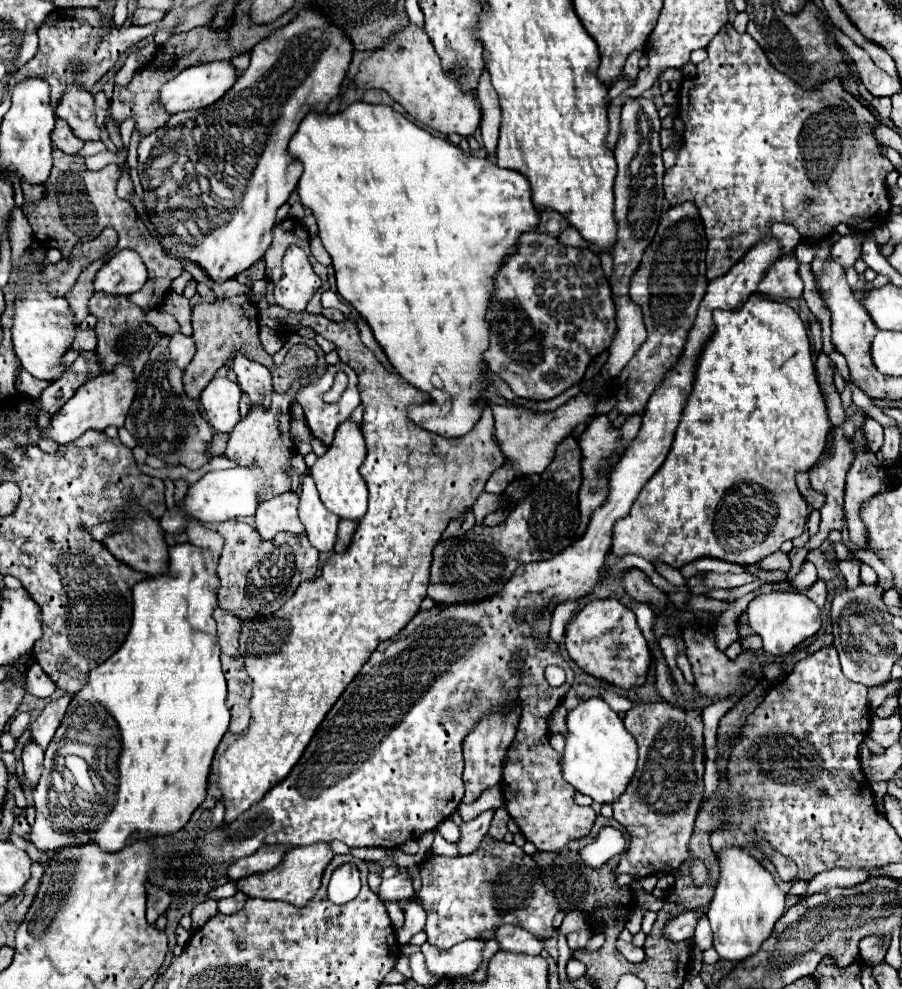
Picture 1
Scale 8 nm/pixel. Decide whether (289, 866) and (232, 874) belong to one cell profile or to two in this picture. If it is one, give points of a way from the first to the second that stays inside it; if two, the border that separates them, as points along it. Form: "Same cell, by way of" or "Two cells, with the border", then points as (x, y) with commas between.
Two cells, with the border (236, 881), (251, 876), (251, 874), (272, 870), (283, 860), (288, 847)

